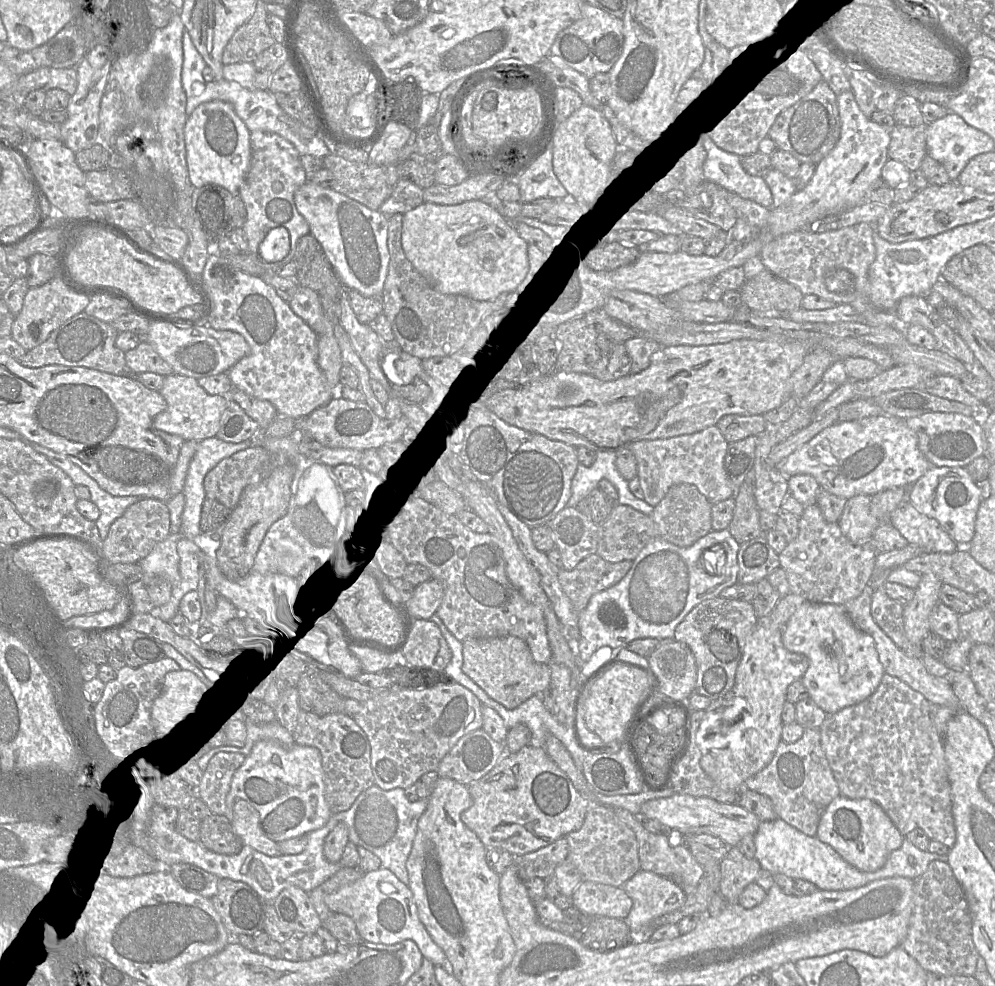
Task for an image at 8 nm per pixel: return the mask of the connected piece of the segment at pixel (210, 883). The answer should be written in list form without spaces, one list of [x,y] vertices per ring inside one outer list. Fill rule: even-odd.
[[[176,863],[165,868],[180,886],[189,892],[205,898],[212,898],[217,893],[219,878],[195,865]]]

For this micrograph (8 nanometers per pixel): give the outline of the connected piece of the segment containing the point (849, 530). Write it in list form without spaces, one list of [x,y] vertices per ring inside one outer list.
[[[856,495],[847,499],[843,513],[838,521],[841,532],[852,543],[862,545],[871,543],[878,520],[870,512],[872,495]]]

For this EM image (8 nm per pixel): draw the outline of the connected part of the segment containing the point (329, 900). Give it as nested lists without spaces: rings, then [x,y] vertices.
[[[380,867],[364,873],[357,881],[325,896],[324,902],[331,912],[352,918],[364,942],[393,945],[404,940],[412,940],[423,957],[428,958],[435,966],[442,965],[446,959],[444,951],[433,941],[421,923],[410,888],[389,869]]]

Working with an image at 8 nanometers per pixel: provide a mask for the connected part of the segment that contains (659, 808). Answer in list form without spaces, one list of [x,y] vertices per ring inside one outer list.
[[[677,794],[657,798],[642,804],[640,812],[659,821],[667,830],[682,836],[710,834],[720,838],[728,846],[737,846],[748,834],[755,835],[761,823],[759,818],[738,803],[721,803],[711,798]]]

